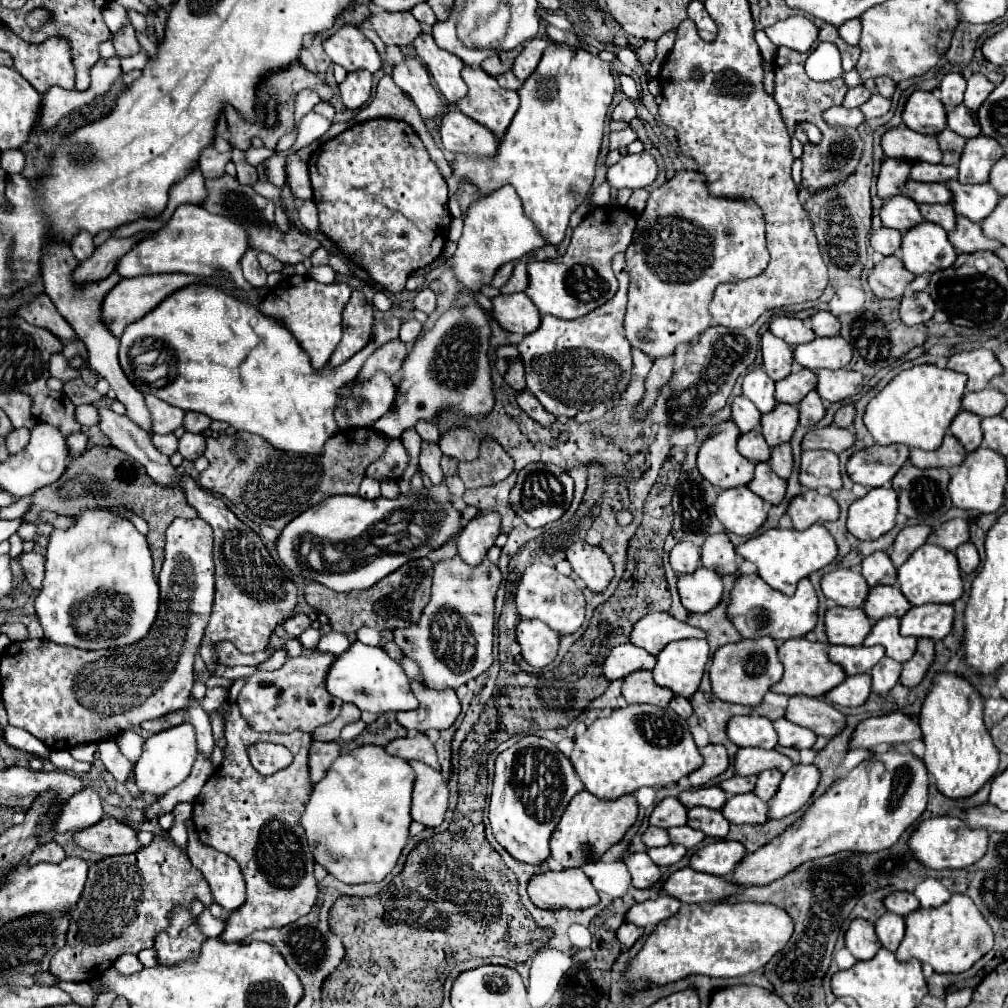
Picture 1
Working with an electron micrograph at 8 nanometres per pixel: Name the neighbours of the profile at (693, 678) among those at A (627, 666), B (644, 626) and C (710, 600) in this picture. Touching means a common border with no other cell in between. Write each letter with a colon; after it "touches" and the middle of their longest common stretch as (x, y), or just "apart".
A: touches (655, 664)
B: touches (677, 640)
C: apart

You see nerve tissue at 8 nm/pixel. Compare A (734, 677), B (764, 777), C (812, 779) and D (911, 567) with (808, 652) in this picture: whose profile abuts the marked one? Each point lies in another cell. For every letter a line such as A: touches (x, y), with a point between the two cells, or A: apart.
A: touches (782, 666)
B: apart
C: apart
D: apart

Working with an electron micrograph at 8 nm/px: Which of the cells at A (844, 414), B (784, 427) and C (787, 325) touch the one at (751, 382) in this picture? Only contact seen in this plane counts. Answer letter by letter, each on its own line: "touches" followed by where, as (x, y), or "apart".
A: apart
B: touches (770, 410)
C: apart

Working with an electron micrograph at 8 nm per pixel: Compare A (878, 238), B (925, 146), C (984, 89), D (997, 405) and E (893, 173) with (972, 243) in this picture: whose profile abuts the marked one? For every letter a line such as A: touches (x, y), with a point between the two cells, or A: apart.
A: apart
B: apart
C: apart
D: apart
E: apart

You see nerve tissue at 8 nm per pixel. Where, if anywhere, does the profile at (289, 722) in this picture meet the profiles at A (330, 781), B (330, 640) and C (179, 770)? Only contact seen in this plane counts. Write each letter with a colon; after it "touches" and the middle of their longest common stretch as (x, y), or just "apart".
A: apart
B: touches (323, 652)
C: apart

